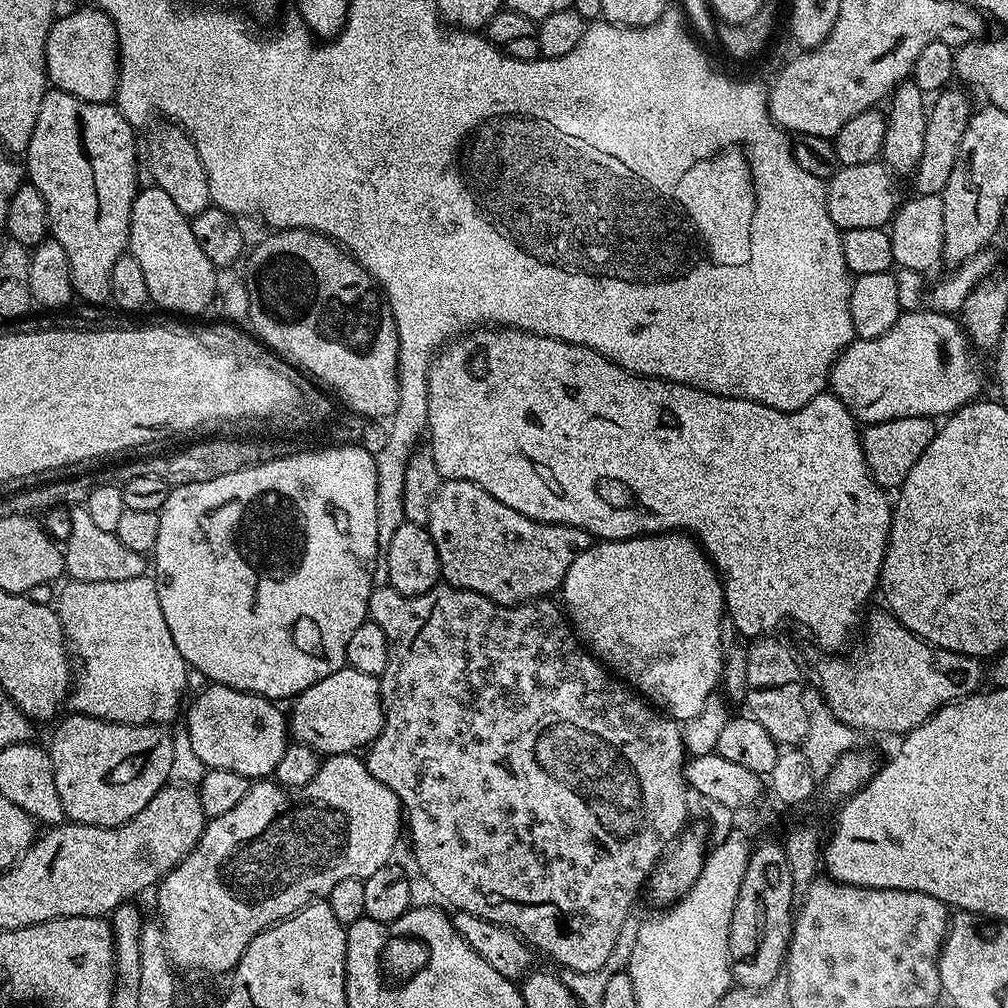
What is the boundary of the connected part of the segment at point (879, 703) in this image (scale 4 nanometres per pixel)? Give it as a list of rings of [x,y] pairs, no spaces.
[[[887,610],[867,617],[865,636],[853,656],[832,654],[816,668],[818,689],[829,710],[846,726],[864,732],[900,732],[907,734],[944,704],[953,704],[964,696],[981,691],[986,668],[975,656],[938,648],[915,636]]]

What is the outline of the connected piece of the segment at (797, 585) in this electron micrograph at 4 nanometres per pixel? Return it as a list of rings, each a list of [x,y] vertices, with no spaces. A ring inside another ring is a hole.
[[[480,326],[475,330],[469,331],[467,334],[447,343],[439,352],[436,353],[436,359],[433,360],[430,370],[428,371],[428,431],[427,435],[432,436],[430,447],[432,457],[434,458],[434,466],[438,470],[438,474],[444,480],[465,480],[466,482],[474,482],[478,486],[482,486],[482,490],[486,490],[486,494],[490,494],[494,498],[498,498],[498,502],[502,502],[502,506],[510,506],[510,510],[518,510],[518,514],[526,514],[531,520],[537,520],[543,524],[565,524],[571,528],[580,528],[589,536],[597,541],[602,540],[629,540],[635,536],[655,536],[658,532],[683,532],[695,538],[700,547],[708,554],[712,565],[716,567],[720,573],[720,583],[724,586],[724,606],[726,609],[727,619],[732,619],[732,624],[747,638],[755,638],[765,634],[775,633],[779,624],[784,624],[787,620],[793,620],[796,624],[801,624],[804,628],[812,631],[812,636],[824,648],[832,648],[828,650],[840,650],[844,643],[848,640],[848,635],[852,632],[852,627],[856,623],[861,623],[862,617],[865,615],[864,607],[868,604],[868,599],[872,596],[872,591],[877,591],[880,582],[880,571],[882,570],[882,562],[886,554],[886,546],[888,545],[888,535],[890,534],[890,526],[892,525],[893,501],[890,499],[889,493],[877,484],[876,479],[870,474],[870,470],[866,466],[866,458],[862,450],[861,429],[858,427],[858,421],[852,415],[852,411],[848,409],[831,391],[825,390],[820,392],[814,398],[810,398],[810,402],[806,406],[802,406],[793,412],[779,412],[770,406],[762,406],[758,402],[750,402],[749,400],[739,400],[738,398],[726,398],[725,396],[715,396],[706,390],[698,390],[691,388],[685,384],[675,384],[669,380],[657,380],[654,376],[637,376],[634,372],[627,372],[622,366],[612,364],[602,354],[598,354],[594,350],[590,350],[586,346],[578,346],[570,342],[562,342],[561,340],[552,340],[548,336],[538,336],[535,332],[524,332],[520,328],[505,328],[503,326]]]

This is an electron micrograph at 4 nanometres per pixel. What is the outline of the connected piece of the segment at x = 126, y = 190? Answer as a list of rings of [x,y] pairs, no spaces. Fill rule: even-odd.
[[[55,90],[45,92],[42,98],[42,106],[38,110],[38,122],[34,122],[34,138],[30,138],[30,146],[26,153],[26,159],[28,159],[27,179],[42,194],[42,198],[46,202],[51,239],[56,240],[58,246],[62,246],[62,250],[66,250],[66,262],[70,262],[70,282],[72,283],[73,293],[86,304],[104,306],[111,301],[110,273],[114,271],[114,262],[118,262],[118,258],[125,255],[130,248],[128,243],[130,214],[132,213],[132,203],[138,191],[138,183],[136,184],[135,135],[137,136],[137,133],[134,131],[132,125],[126,122],[126,118],[120,113],[119,108],[113,106],[111,103],[95,104],[94,102],[86,102],[85,100],[74,98],[65,92],[57,92]]]

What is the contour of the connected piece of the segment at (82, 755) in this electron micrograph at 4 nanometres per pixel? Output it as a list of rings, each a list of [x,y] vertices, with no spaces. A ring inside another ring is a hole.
[[[68,714],[68,717],[52,732],[52,765],[54,786],[58,786],[58,798],[62,798],[64,815],[73,824],[116,828],[125,824],[154,794],[169,783],[172,763],[176,760],[176,748],[163,727],[154,724],[115,724],[96,716]]]

